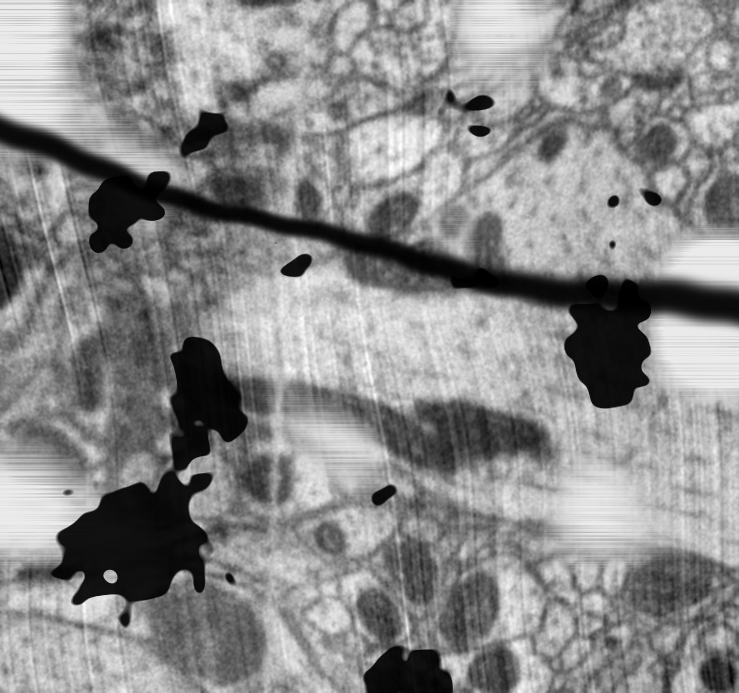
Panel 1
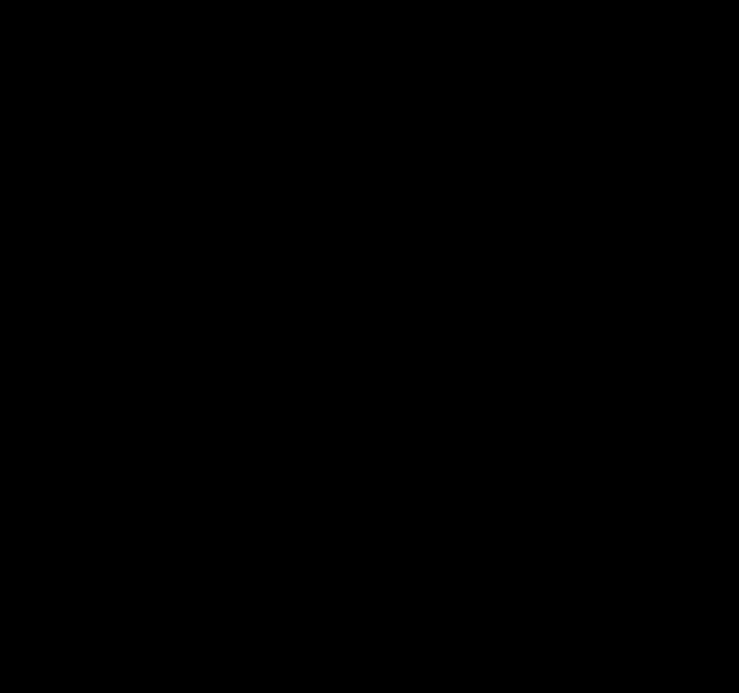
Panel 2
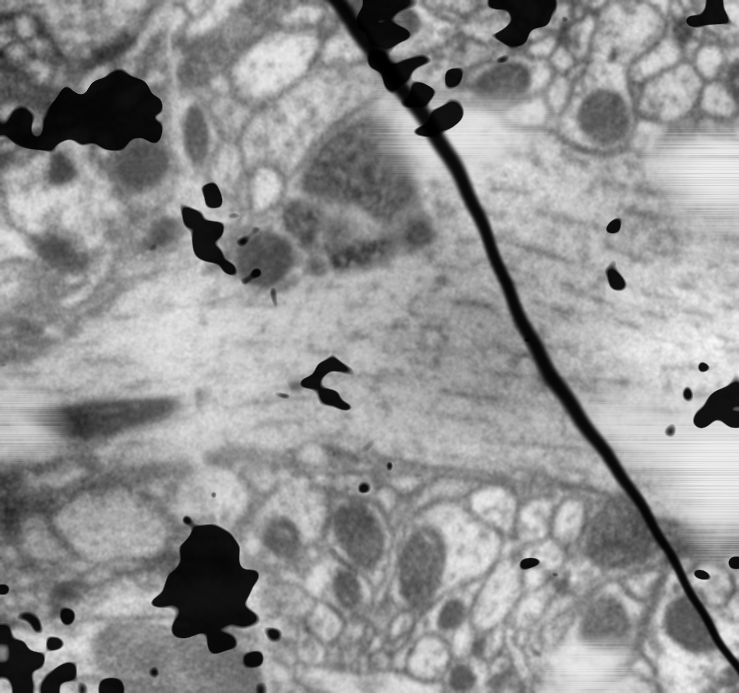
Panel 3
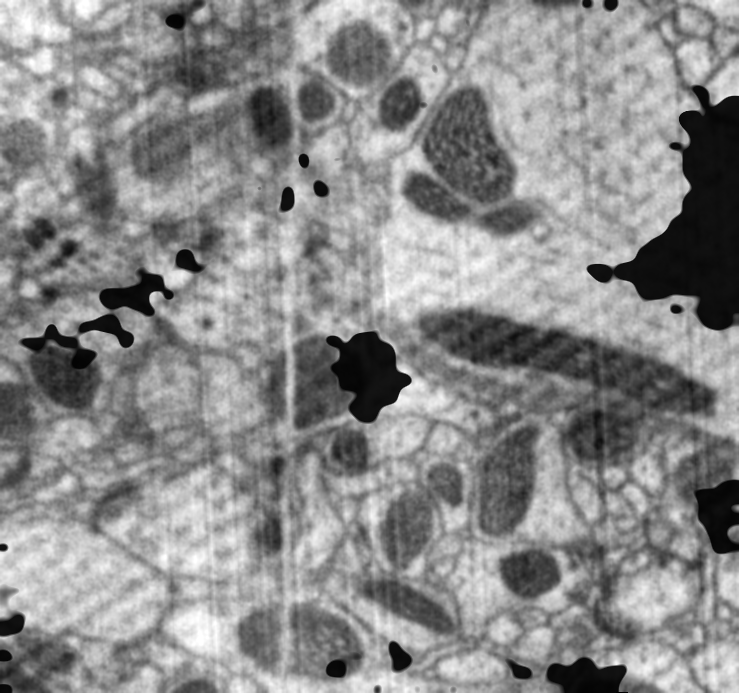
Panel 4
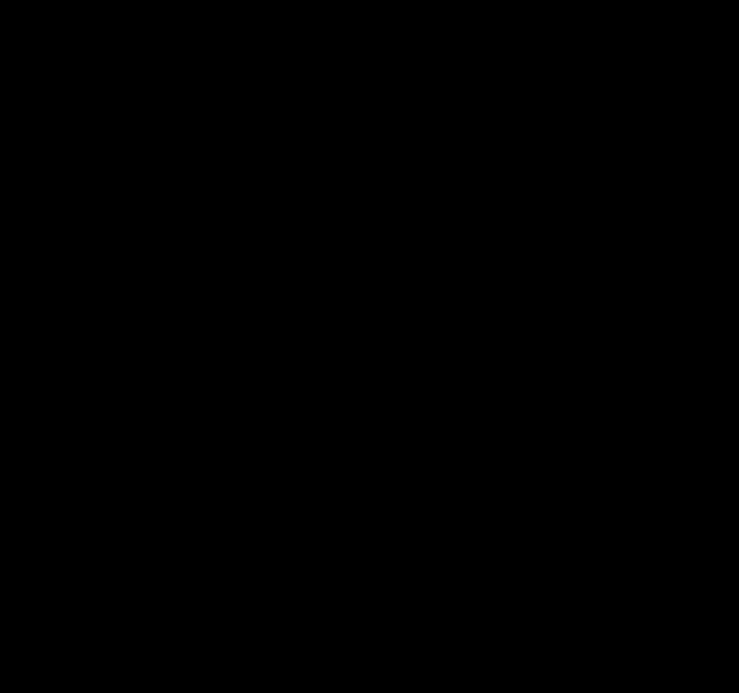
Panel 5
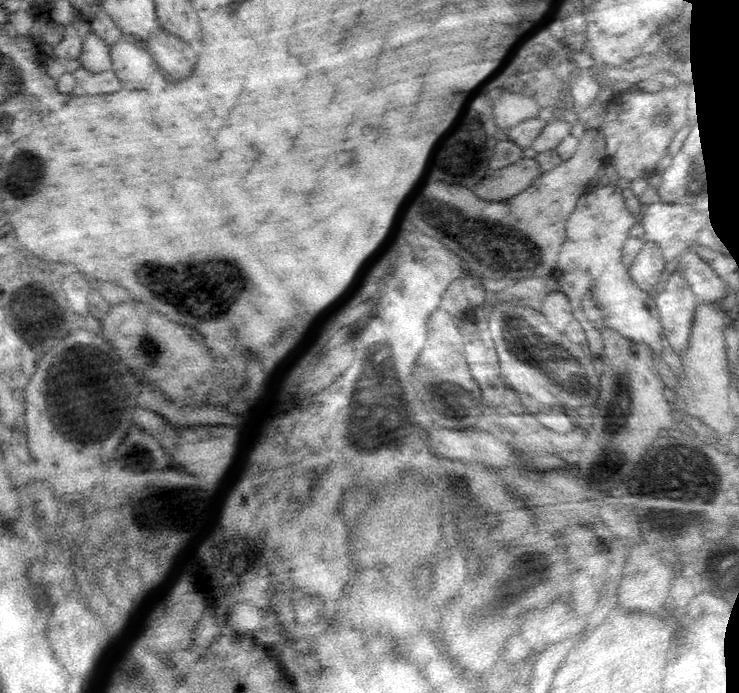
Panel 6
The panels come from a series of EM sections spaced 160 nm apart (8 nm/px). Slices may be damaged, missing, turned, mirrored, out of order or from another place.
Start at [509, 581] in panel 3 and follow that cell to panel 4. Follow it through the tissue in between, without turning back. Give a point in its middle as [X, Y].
[590, 499]

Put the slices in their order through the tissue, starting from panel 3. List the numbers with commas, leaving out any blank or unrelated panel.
3, 1, 4, 6

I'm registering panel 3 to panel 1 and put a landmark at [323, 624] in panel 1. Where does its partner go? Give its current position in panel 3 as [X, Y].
[314, 636]

